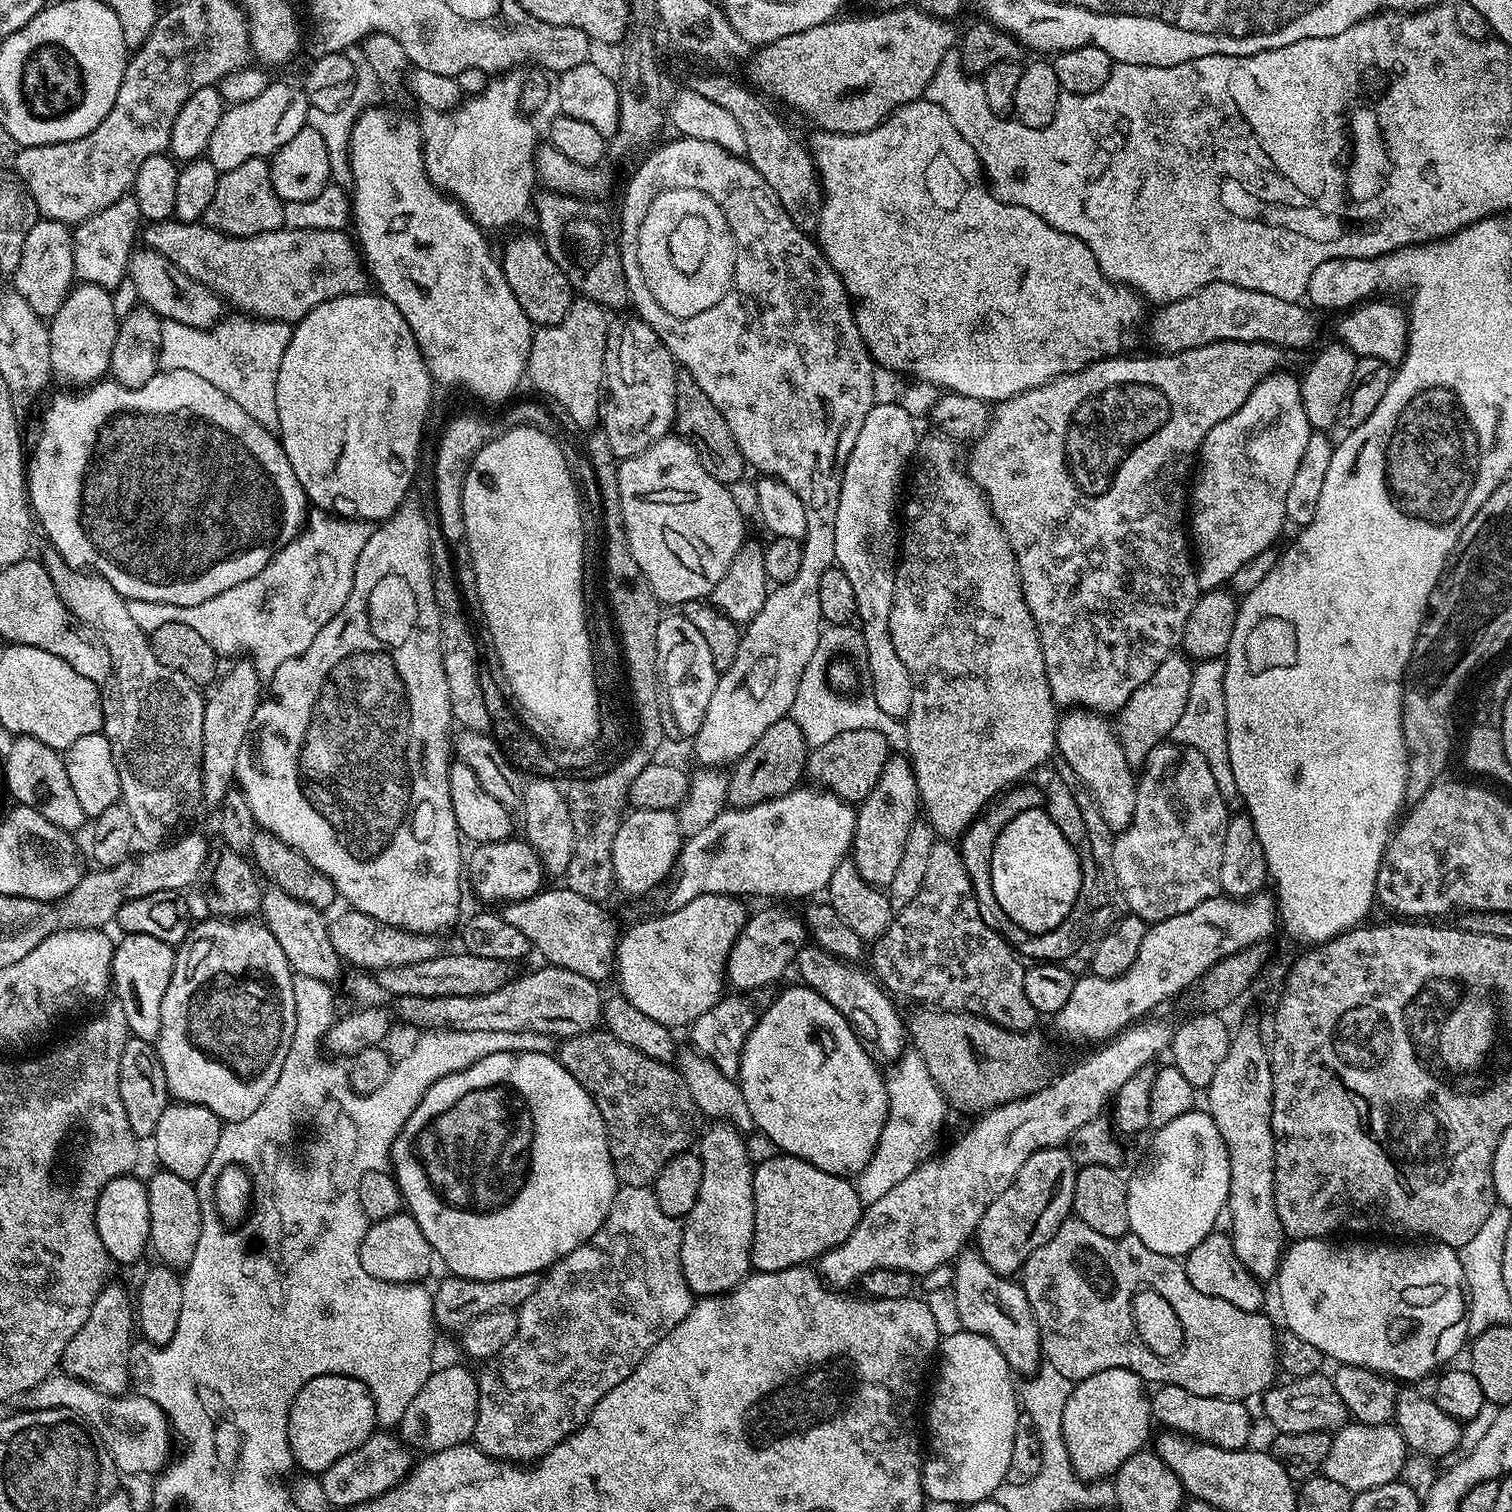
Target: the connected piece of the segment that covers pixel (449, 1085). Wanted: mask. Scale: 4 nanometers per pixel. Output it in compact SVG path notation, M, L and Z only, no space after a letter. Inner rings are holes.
M499 1052L498 1054L490 1054L490 1058L482 1058L478 1062L474 1062L474 1066L470 1066L466 1070L462 1070L458 1074L443 1076L441 1080L434 1082L434 1086L430 1086L430 1090L426 1090L426 1094L418 1102L414 1114L410 1114L406 1126L402 1126L398 1138L392 1144L392 1151L390 1153L390 1172L396 1181L398 1190L404 1195L404 1203L408 1215L414 1218L414 1222L418 1222L418 1226L422 1226L422 1234L426 1234L426 1242L430 1242L433 1253L435 1253L439 1259L440 1256L444 1259L444 1264L448 1267L447 1271L451 1273L451 1275L470 1278L471 1280L514 1278L518 1274L540 1274L551 1268L552 1265L557 1264L566 1254L578 1250L578 1246L582 1246L586 1243L587 1240L600 1229L602 1222L608 1217L608 1212L612 1208L612 1203L616 1197L616 1189L618 1187L616 1171L612 1165L610 1150L608 1149L608 1131L604 1125L602 1114L594 1102L594 1098L590 1098L590 1094L582 1087L582 1085L580 1085L578 1078L574 1078L574 1074L570 1074L570 1070L563 1068L555 1055L547 1052Z

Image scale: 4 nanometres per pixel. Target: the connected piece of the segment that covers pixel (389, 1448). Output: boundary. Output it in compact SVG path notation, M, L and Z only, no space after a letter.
M376 1430L366 1438L366 1442L362 1442L362 1446L338 1458L338 1462L331 1464L322 1473L322 1490L326 1490L326 1498L332 1503L333 1509L350 1510L356 1504L372 1500L383 1492L389 1492L411 1472L413 1463L413 1449L401 1440L399 1435L388 1430Z

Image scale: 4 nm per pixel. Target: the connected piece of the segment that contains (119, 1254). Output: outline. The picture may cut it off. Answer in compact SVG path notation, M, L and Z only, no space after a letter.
M136 1174L119 1176L110 1182L100 1194L96 1203L96 1225L98 1238L106 1246L109 1261L120 1264L132 1264L140 1260L150 1248L150 1198L148 1185Z

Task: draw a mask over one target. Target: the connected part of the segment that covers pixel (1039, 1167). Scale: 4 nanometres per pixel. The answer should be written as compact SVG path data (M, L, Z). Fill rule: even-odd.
M1064 1146L1043 1148L1030 1158L1026 1158L1026 1166L1022 1166L1022 1170L1018 1170L1014 1182L1010 1182L1010 1186L1006 1186L1006 1190L1002 1190L1002 1194L988 1207L986 1214L982 1214L980 1225L976 1227L974 1248L980 1253L980 1257L983 1258L990 1270L994 1270L1000 1276L1011 1277L1023 1269L1030 1254L1034 1254L1034 1250L1038 1250L1038 1246L1042 1246L1046 1242L1050 1242L1050 1238L1054 1238L1058 1226L1062 1226L1062 1222L1069 1219L1070 1213L1073 1211L1072 1199L1074 1198L1077 1171L1078 1165L1073 1160L1071 1151Z

